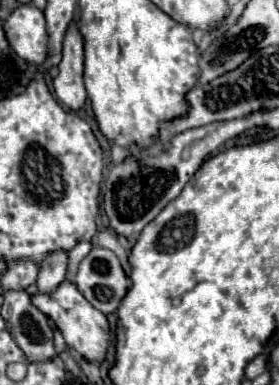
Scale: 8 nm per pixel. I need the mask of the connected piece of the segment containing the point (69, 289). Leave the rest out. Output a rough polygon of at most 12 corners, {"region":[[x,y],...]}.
{"region":[[61,282],[33,304],[59,326],[71,350],[103,362],[107,316]]}

